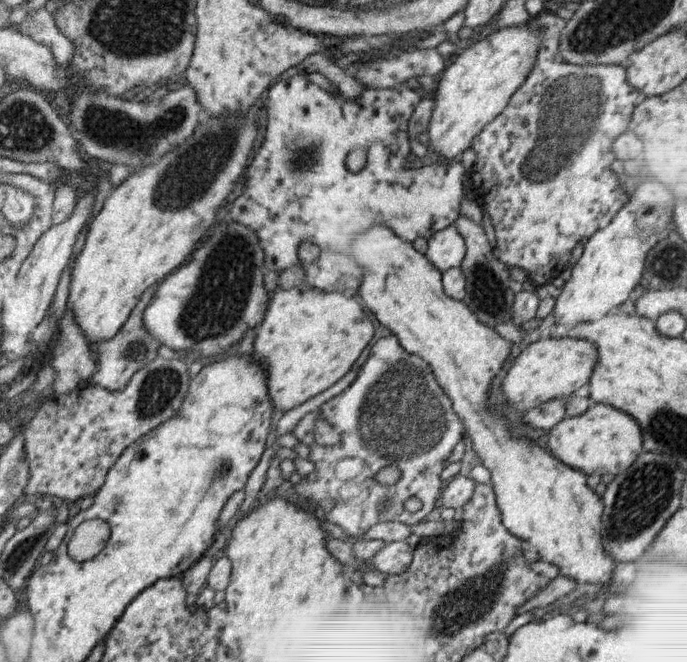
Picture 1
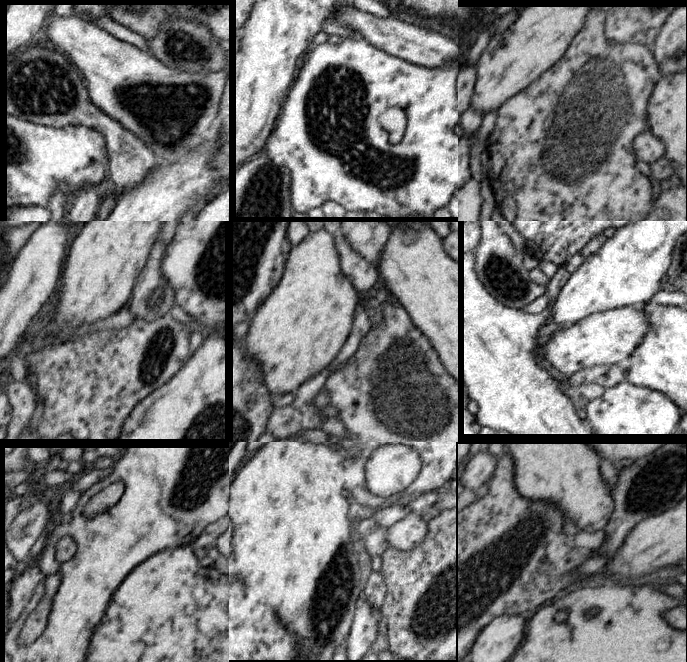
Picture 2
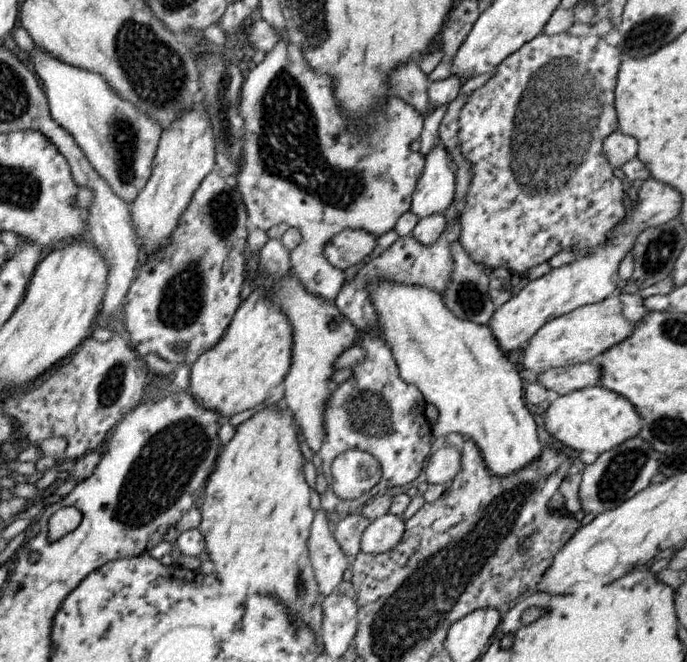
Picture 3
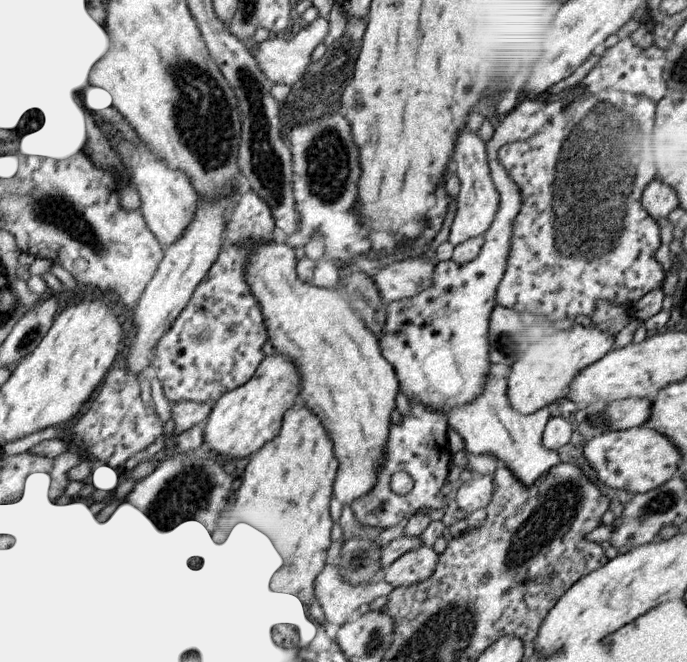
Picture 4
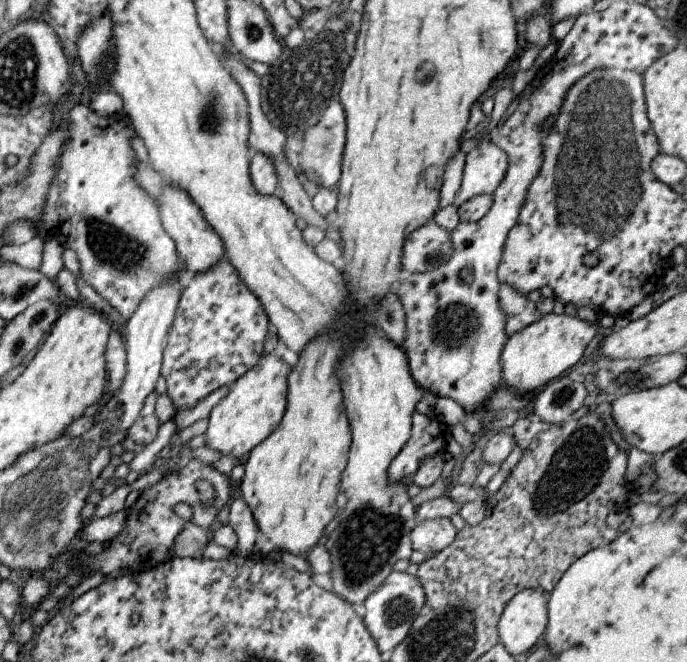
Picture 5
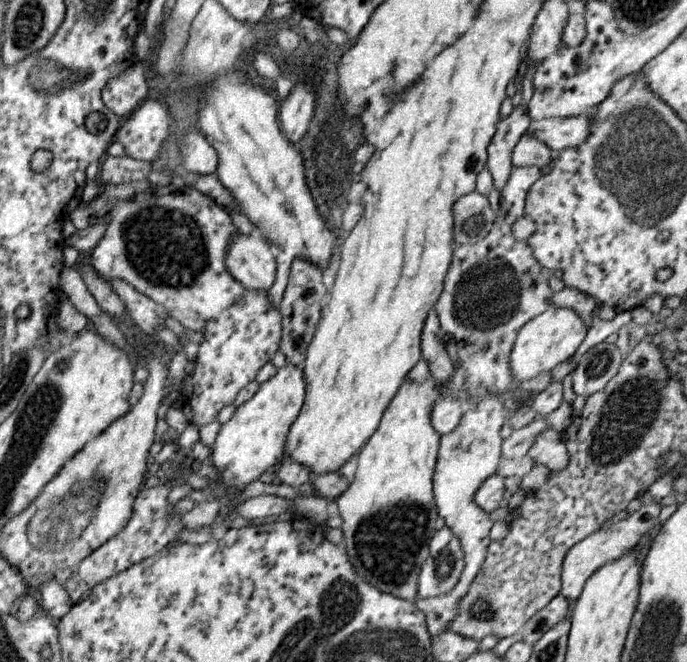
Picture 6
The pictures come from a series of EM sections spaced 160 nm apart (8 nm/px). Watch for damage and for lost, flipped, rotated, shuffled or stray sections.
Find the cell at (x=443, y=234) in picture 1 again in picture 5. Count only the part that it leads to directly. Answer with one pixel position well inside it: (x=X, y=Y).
(x=484, y=168)

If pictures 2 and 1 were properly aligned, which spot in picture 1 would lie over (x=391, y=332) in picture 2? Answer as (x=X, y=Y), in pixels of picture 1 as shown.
(x=389, y=361)

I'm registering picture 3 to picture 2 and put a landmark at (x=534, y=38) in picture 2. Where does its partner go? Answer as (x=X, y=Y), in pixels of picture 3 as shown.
(x=488, y=37)

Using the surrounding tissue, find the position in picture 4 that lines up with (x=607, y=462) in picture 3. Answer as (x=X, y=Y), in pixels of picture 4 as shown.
(x=630, y=506)

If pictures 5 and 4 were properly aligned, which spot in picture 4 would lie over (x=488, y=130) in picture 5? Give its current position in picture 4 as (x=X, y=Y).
(x=491, y=158)

